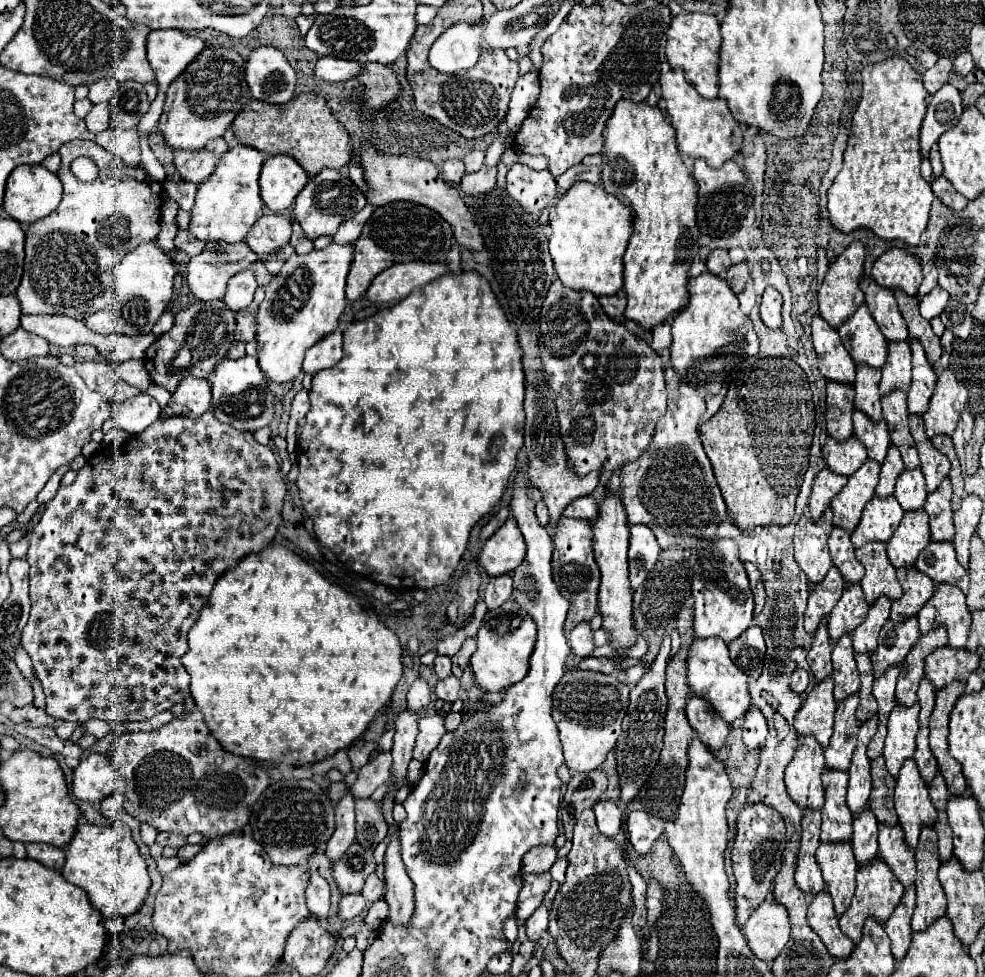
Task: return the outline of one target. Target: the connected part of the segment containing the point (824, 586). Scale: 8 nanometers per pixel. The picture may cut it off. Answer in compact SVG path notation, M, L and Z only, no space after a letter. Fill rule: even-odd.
M834 567L828 571L824 581L814 585L810 599L808 599L806 621L804 621L804 629L808 631L808 635L814 635L820 621L830 615L836 601L842 597L844 587L846 587L846 583L844 583L844 579L840 579L840 573L836 573Z

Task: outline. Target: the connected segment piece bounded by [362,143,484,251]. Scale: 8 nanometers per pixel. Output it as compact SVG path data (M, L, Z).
M366 143L366 145L362 145L362 167L364 167L364 179L370 187L366 193L368 203L372 203L372 205L384 205L384 203L392 203L392 201L420 203L420 205L436 211L446 223L452 225L454 239L462 247L466 247L470 251L484 249L484 243L480 239L480 227L476 227L476 221L472 219L472 213L468 211L460 193L440 177L438 169L430 161L406 157L406 155L394 155L394 157L382 155L370 143Z

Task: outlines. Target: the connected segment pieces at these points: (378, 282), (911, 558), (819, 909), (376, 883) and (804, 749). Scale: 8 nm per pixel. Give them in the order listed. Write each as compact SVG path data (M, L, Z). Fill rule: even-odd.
M398 263L382 271L368 287L364 299L370 303L390 303L408 297L416 287L422 287L440 277L448 267L444 263Z
M908 511L900 525L896 527L888 545L888 559L898 567L914 567L916 557L922 549L930 543L930 529L928 529L928 515L926 511Z
M820 893L812 899L808 907L808 925L818 933L822 943L826 945L828 953L836 959L844 959L852 953L854 945L850 939L840 931L838 917L834 913L834 905L828 893Z
M374 873L372 877L368 877L368 879L366 879L366 885L364 885L364 889L362 889L362 895L364 895L364 899L366 899L366 901L376 903L376 901L384 899L384 891L386 891L384 881L382 881L382 879L378 879L378 875Z
M804 737L802 745L794 753L794 759L786 767L786 789L790 799L802 809L822 809L824 805L824 787L822 771L824 749L812 737Z

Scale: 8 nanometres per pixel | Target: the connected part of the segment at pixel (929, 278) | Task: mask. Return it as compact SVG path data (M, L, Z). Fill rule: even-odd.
M932 265L932 269L930 269L928 275L924 277L924 281L922 281L922 285L920 285L920 291L918 291L918 295L916 295L918 301L922 301L922 297L936 287L936 277L938 277L938 269Z

